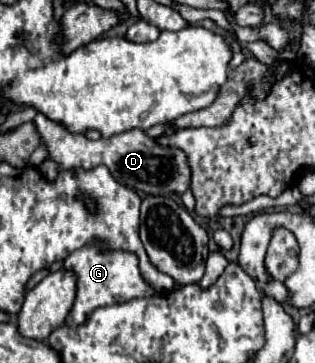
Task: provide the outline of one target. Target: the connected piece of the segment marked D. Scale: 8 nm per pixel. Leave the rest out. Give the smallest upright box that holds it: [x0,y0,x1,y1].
[32,115,190,195]

